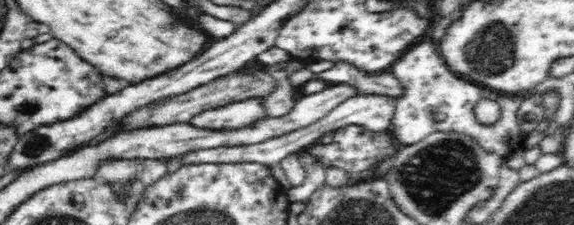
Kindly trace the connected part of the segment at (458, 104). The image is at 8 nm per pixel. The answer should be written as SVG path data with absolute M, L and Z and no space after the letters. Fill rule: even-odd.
M424 36L413 43L389 67L389 71L399 78L401 86L405 90L396 99L395 112L390 124L391 132L398 143L405 146L413 145L423 138L437 133L437 131L444 133L457 131L458 134L475 138L485 150L497 153L501 158L505 158L519 148L523 149L522 143L525 134L519 130L517 111L519 111L525 96L499 97L493 91L485 91L485 89L479 89L477 85L471 85L463 79L457 79L435 46L433 42L430 42L429 37ZM481 99L491 99L500 104L501 114L497 123L483 125L475 118L473 111Z

